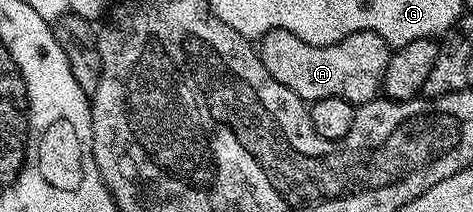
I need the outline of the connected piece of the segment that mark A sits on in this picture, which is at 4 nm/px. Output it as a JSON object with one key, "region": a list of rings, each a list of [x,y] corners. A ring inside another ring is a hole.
{"region":[[[275,29],[261,36],[259,54],[267,73],[271,73],[271,77],[275,77],[275,81],[279,81],[279,85],[287,85],[287,89],[295,92],[300,99],[312,101],[323,97],[343,97],[343,101],[360,105],[378,98],[385,81],[385,70],[391,48],[385,44],[383,37],[374,31],[351,33],[347,37],[343,37],[343,41],[320,47],[295,37],[295,33],[291,33],[287,29]]]}

